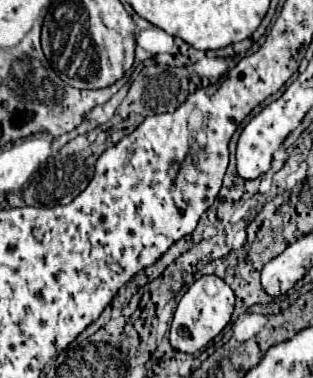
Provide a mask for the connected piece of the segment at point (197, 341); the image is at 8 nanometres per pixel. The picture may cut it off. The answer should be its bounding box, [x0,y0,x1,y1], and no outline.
[171,275,235,353]

